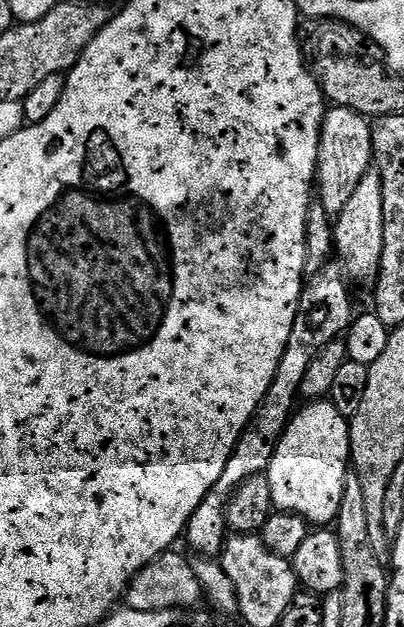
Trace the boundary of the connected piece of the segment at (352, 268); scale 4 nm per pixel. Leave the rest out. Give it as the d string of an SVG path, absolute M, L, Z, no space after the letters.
M375 169L364 173L354 196L334 218L334 254L344 270L356 282L375 283L380 277L382 248L384 247L384 217L382 216L382 180Z

